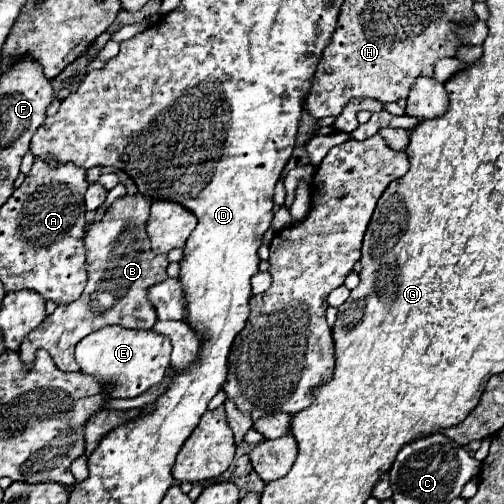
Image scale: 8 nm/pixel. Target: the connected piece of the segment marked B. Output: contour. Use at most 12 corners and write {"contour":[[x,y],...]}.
{"contour":[[126,194],[86,232],[88,284],[20,346],[80,370],[74,346],[118,324],[150,330],[148,288],[168,254],[146,234],[152,200]]}

